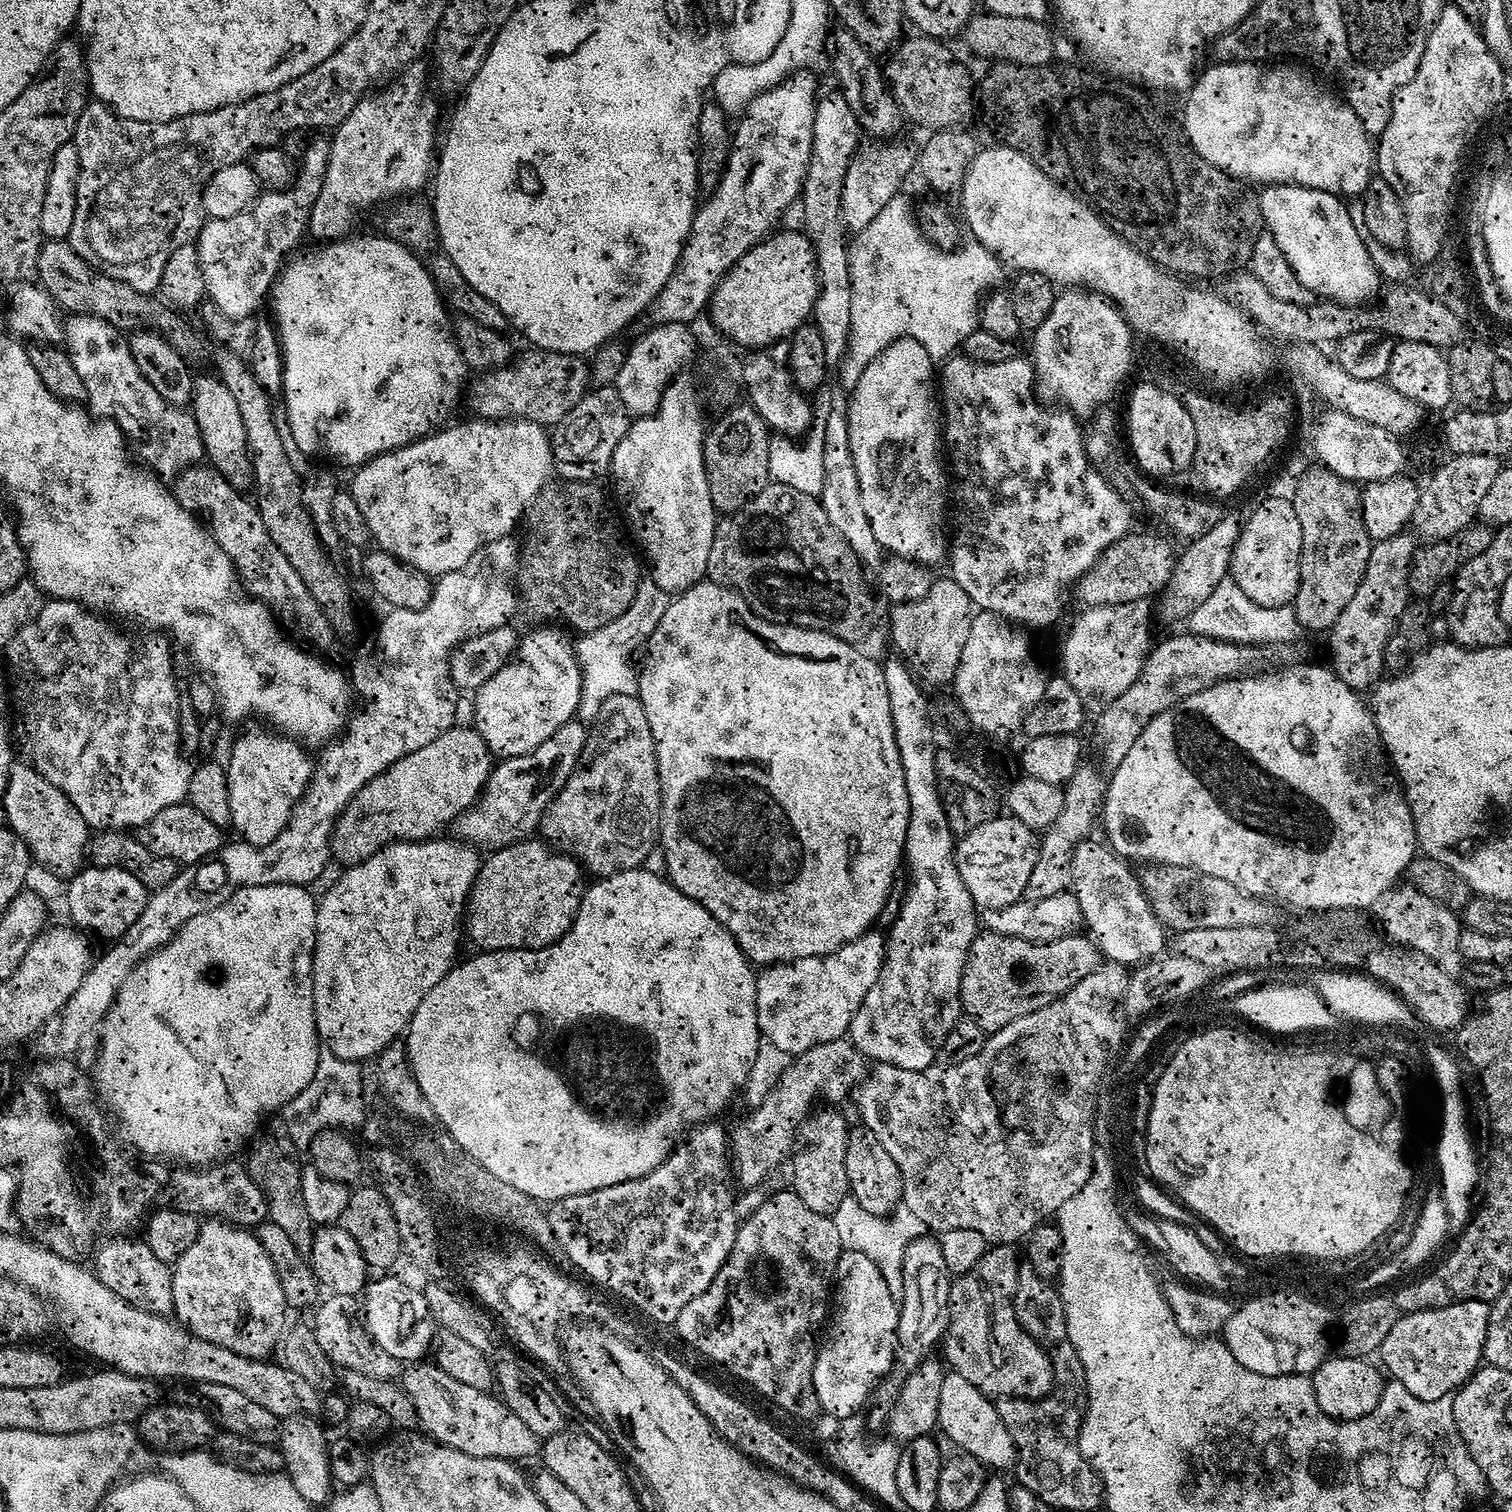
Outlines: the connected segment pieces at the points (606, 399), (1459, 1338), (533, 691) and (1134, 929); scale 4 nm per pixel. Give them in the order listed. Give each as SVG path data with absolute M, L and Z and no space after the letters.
M600 386L597 392L589 391L550 432L552 454L557 461L569 460L576 464L579 460L611 461L623 436L628 432L630 413L622 402L615 387Z
M1467 1300L1462 1303L1452 1303L1450 1306L1411 1313L1408 1318L1410 1326L1404 1330L1405 1338L1410 1340L1410 1346L1404 1350L1404 1368L1410 1372L1410 1376L1403 1377L1400 1383L1416 1397L1424 1399L1445 1399L1452 1391L1467 1383L1483 1359L1490 1307L1487 1301Z
M553 627L545 628L548 629L528 636L536 660L508 663L474 692L476 701L472 704L471 723L493 757L521 756L549 743L565 727L563 724L575 714L576 706L580 704L575 692L562 690L560 673L546 672L546 664L549 664L560 672L575 673L578 660L572 657L571 646L550 629Z
M1088 844L1084 848L1084 884L1077 883L1074 888L1080 913L1097 949L1103 955L1105 952L1109 961L1136 966L1147 961L1153 955L1152 948L1159 946L1162 923L1148 905L1137 873L1131 872L1111 847L1101 844Z

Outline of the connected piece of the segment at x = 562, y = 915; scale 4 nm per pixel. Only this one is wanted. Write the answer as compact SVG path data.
M521 839L518 844L520 888L524 892L518 892L516 885L508 884L507 851L493 852L484 865L479 865L476 881L466 899L466 915L462 920L463 931L464 928L468 931L477 949L485 952L497 952L503 948L538 950L542 941L562 940L572 929L582 899L582 869L575 859L564 854L548 854L539 839L528 839Z

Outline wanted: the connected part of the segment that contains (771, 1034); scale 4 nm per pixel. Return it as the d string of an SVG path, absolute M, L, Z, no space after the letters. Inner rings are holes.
M869 930L829 955L765 967L761 971L764 973L755 977L756 1021L761 1037L778 1051L791 1054L805 1052L819 1044L843 1041L862 998L877 980L885 943L879 931Z

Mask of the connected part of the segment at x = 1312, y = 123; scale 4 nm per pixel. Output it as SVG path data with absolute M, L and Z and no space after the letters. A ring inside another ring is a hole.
M1216 62L1213 68L1199 73L1187 93L1182 123L1183 135L1194 151L1236 179L1257 180L1260 186L1299 184L1333 194L1341 192L1345 197L1363 193L1368 166L1371 167L1374 160L1374 148L1368 145L1370 136L1354 110L1339 95L1331 96L1320 88L1314 77L1296 68L1264 67L1268 66L1260 62Z

